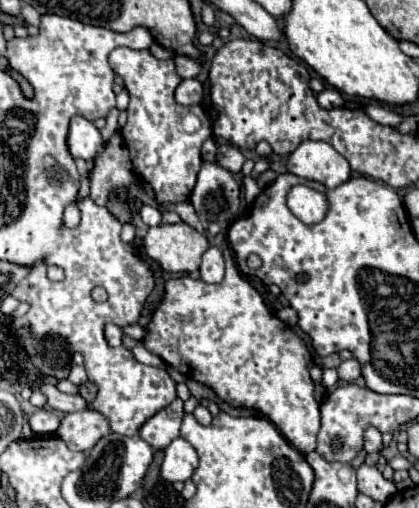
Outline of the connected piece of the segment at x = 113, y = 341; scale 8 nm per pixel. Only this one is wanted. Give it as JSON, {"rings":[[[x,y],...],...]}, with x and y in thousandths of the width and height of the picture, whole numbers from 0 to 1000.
{"rings":[[[251,638],[251,669],[260,681],[289,681],[289,646],[274,638]]]}

